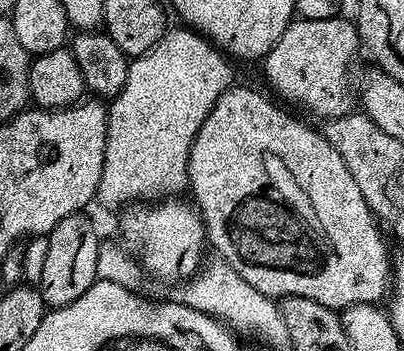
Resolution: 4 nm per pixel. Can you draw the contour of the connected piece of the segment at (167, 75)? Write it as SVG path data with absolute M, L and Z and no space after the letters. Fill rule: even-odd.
M178 28L166 30L151 50L130 62L123 89L108 104L103 174L97 189L98 202L107 207L120 208L134 202L157 201L180 194L188 184L190 147L194 137L215 101L234 82L230 60L218 48L190 28Z

